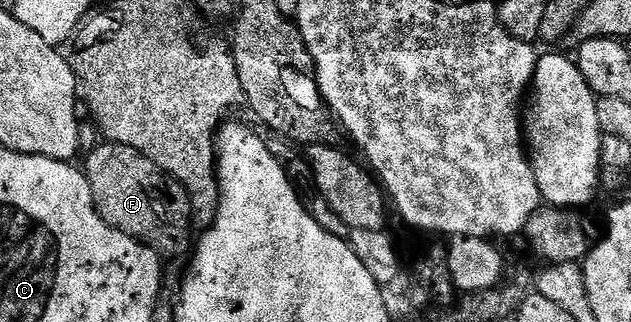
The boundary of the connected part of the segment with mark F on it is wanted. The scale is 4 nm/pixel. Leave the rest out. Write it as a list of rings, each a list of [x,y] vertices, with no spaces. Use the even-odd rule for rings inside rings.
[[[116,142],[100,143],[86,158],[85,173],[93,204],[105,224],[148,246],[164,259],[179,258],[192,249],[191,198],[176,178],[168,178],[141,152]]]

